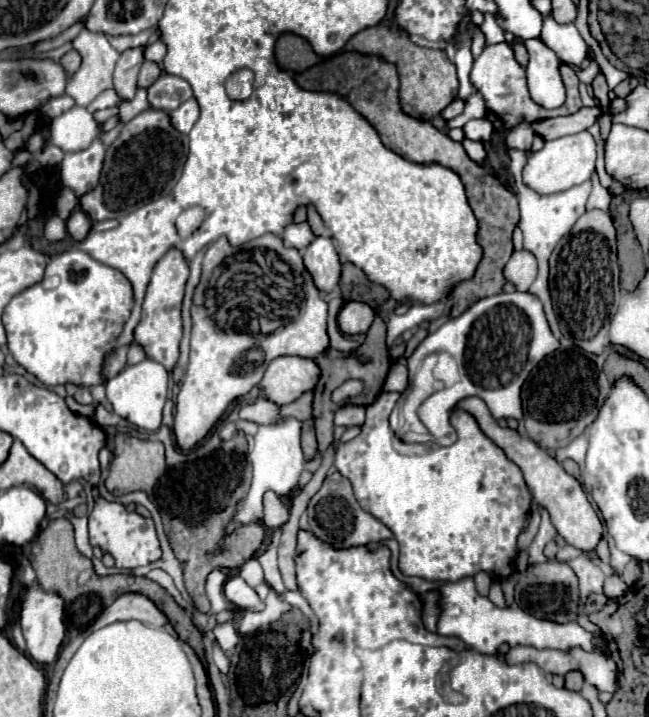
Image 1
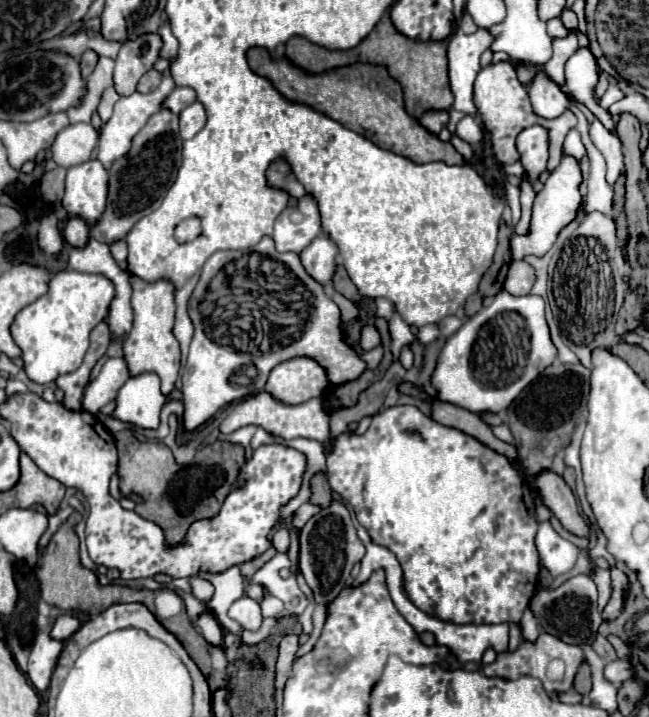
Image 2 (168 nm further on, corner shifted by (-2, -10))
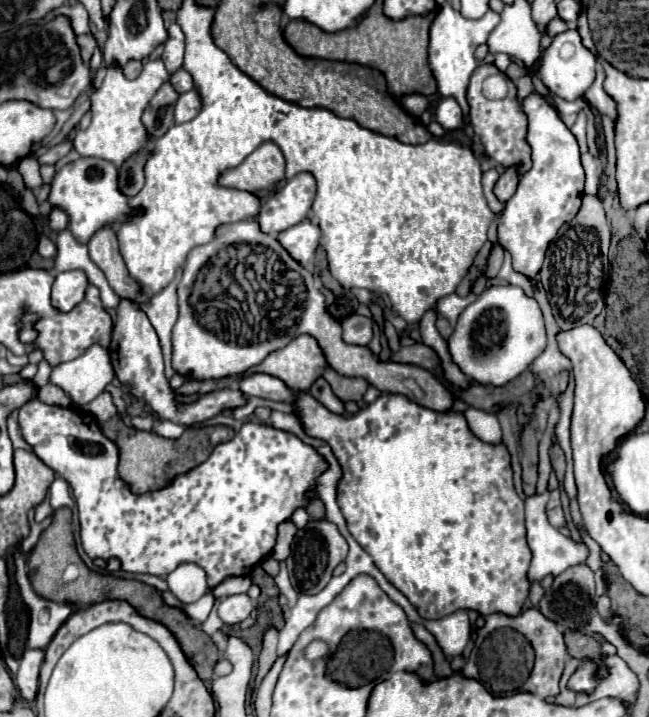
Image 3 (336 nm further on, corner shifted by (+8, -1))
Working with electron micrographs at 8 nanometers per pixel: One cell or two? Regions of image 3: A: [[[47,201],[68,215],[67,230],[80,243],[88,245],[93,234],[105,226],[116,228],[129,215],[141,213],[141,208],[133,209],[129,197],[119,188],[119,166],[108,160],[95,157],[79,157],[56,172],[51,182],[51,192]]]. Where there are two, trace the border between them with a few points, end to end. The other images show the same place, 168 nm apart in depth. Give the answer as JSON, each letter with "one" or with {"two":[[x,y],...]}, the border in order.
{"A":"one"}

